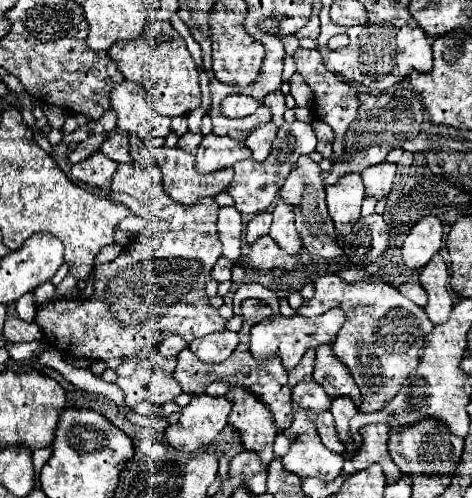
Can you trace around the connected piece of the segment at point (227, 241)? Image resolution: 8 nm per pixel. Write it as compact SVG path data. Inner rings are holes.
M222 206L218 210L218 238L222 242L222 254L237 262L242 256L240 244L242 244L242 214L234 206Z

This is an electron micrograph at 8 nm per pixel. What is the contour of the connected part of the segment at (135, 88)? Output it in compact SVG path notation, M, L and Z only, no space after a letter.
M124 80L118 84L118 88L114 88L114 92L110 92L110 98L112 108L118 114L118 132L136 134L140 138L166 138L172 132L170 118L150 108L150 102L146 100L146 88L140 84Z

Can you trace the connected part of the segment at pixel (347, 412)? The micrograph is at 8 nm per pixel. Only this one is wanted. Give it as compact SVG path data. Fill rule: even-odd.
M338 396L332 400L332 408L330 408L334 420L336 420L336 430L338 430L338 436L340 440L346 444L348 452L354 452L354 444L352 444L352 436L348 432L348 422L352 416L356 416L358 408L356 404L348 398L348 396Z

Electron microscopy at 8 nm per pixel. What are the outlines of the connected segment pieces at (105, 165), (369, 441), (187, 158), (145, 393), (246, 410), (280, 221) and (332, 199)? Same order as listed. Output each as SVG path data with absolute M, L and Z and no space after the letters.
M96 152L94 156L86 158L84 162L78 162L72 166L72 176L82 180L82 182L88 182L92 186L98 186L98 188L108 188L112 184L112 176L116 172L116 166L110 158L102 156L102 152Z
M366 424L360 428L360 434L362 434L362 448L352 458L352 466L356 471L360 471L368 468L372 462L378 462L386 474L386 480L396 482L402 476L402 472L398 472L394 460L390 460L386 446L390 430L386 428L386 424Z
M162 148L166 162L162 162L162 186L164 192L182 204L194 204L202 196L216 196L226 190L233 180L232 167L222 168L222 172L200 174L194 166L194 156L182 148Z
M156 354L150 362L150 356L144 358L132 376L118 376L118 386L124 392L124 400L128 408L134 408L140 402L152 402L152 404L164 404L168 400L174 400L182 388L178 386L178 380L174 380L172 370L174 358L164 358L162 354Z
M230 386L226 398L234 402L228 422L242 434L244 448L258 452L262 462L270 464L274 460L272 444L278 434L274 420L270 420L270 408L266 408L258 396L252 396L248 388L240 386Z
M280 198L272 214L274 214L274 222L270 228L270 236L278 242L282 250L286 250L288 254L296 254L302 246L302 240L294 228L294 210L290 208L290 204L286 204Z
M358 172L342 176L338 184L326 186L328 214L336 224L338 238L350 234L354 222L360 218L360 206L364 200L362 176Z

